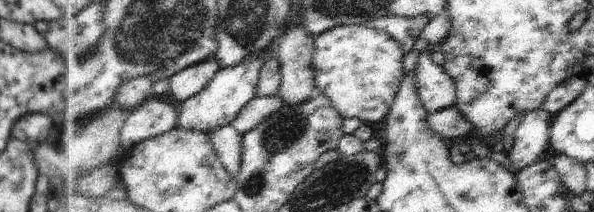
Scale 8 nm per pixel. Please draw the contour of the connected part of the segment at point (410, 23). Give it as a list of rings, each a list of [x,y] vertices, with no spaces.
[[[387,16],[368,25],[369,27],[387,32],[402,46],[406,53],[414,51],[418,39],[422,38],[424,29],[428,26],[428,18],[406,18],[401,16]]]

